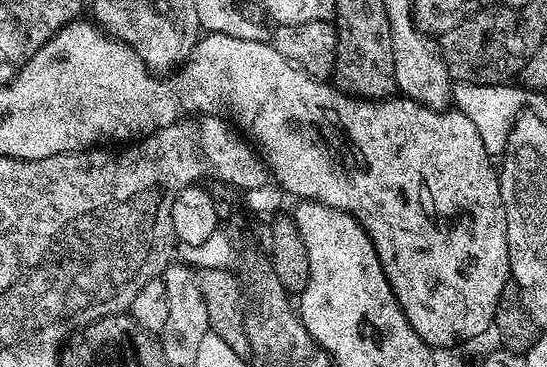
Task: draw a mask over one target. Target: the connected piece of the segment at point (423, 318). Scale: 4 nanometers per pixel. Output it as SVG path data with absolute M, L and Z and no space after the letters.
M315 79L315 104L323 104L323 108L339 108L339 116L343 116L343 124L347 124L347 132L355 136L355 144L363 148L363 156L367 156L367 176L359 176L355 184L355 192L315 192L315 136L295 136L295 160L299 160L299 168L295 168L295 188L290 195L304 200L316 200L325 206L339 208L354 216L360 226L367 232L367 237L373 242L375 252L379 255L381 266L385 270L387 280L395 291L397 302L413 330L432 349L454 349L458 340L475 340L483 331L490 329L495 323L495 311L497 302L501 298L501 290L511 280L511 267L509 266L509 246L507 245L507 223L505 222L505 210L503 202L505 193L499 189L501 177L493 163L493 157L485 150L485 142L481 142L481 134L477 134L477 126L465 118L457 110L440 110L438 108L427 108L424 104L418 104L415 100L406 98L384 98L378 100L364 100L356 98L342 90L334 83L324 82L322 79Z

